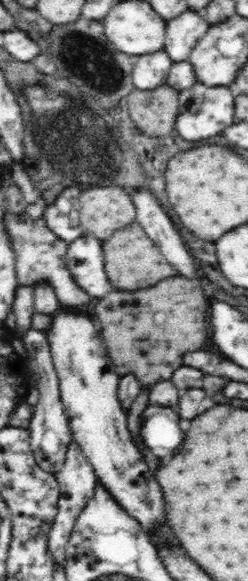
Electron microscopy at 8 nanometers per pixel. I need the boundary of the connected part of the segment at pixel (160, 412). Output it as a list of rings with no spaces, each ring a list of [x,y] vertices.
[[[151,406],[141,416],[141,435],[144,445],[155,456],[165,458],[175,454],[185,438],[185,432],[179,428],[177,409],[164,406]]]

